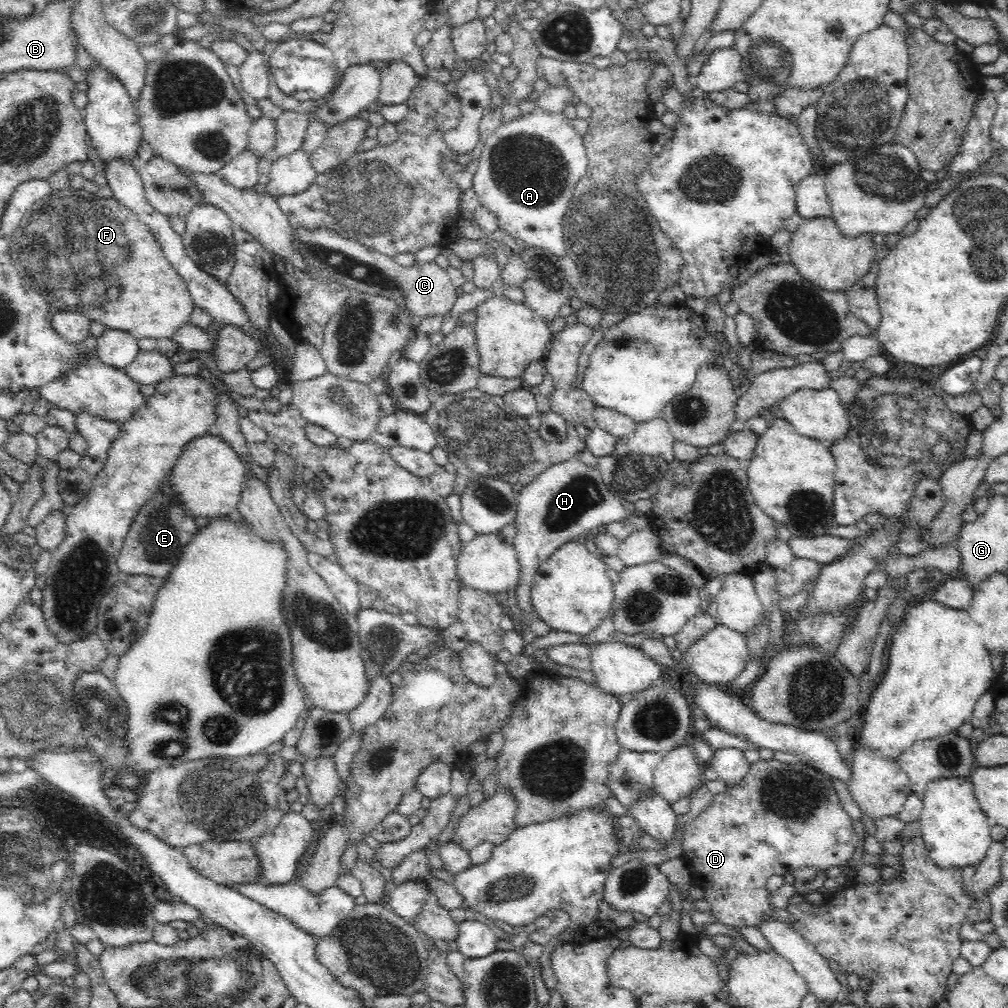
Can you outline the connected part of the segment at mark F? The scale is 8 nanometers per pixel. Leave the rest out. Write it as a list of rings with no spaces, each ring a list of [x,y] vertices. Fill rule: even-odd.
[[[62,167],[62,170],[57,170],[57,172],[52,173],[47,178],[51,186],[51,193],[36,201],[31,206],[30,215],[25,219],[24,223],[14,231],[14,234],[11,234],[8,238],[13,265],[17,266],[22,274],[26,274],[26,278],[30,278],[30,282],[34,282],[36,290],[43,293],[44,298],[48,300],[50,306],[54,306],[58,308],[58,310],[80,313],[91,321],[95,320],[96,322],[104,324],[105,328],[108,330],[123,330],[129,332],[138,341],[143,338],[160,339],[173,337],[175,330],[178,330],[180,326],[189,322],[190,313],[195,306],[186,288],[186,283],[176,274],[176,270],[170,266],[170,262],[166,262],[163,250],[158,244],[158,241],[154,238],[154,235],[150,233],[146,223],[143,223],[135,212],[122,206],[113,196],[103,198],[95,193],[88,193],[85,189],[70,189],[68,187],[68,176],[70,176],[70,173],[68,173],[66,168]]]

